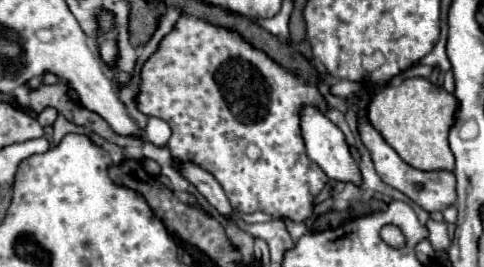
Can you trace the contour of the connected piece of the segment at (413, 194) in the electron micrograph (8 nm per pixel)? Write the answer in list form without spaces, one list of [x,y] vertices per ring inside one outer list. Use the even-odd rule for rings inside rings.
[[[366,104],[358,106],[358,132],[360,138],[364,142],[364,146],[370,150],[374,168],[378,172],[378,176],[382,178],[382,182],[386,182],[388,186],[400,190],[402,194],[406,194],[412,202],[416,202],[418,206],[422,206],[426,212],[434,212],[434,210],[442,210],[448,208],[450,204],[454,204],[454,174],[448,170],[440,170],[440,172],[422,172],[412,168],[410,164],[406,164],[392,146],[386,144],[386,140],[382,138],[382,134],[368,122],[366,118]]]

